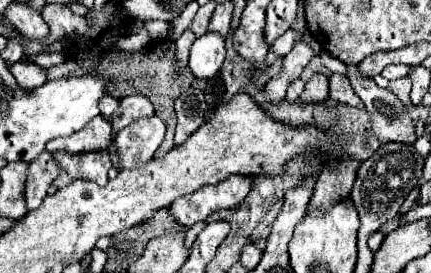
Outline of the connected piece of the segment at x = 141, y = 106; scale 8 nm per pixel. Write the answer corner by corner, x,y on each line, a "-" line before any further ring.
129,95
125,99
119,99
119,107
111,115
113,133
121,131
125,125
129,125
135,119
149,117
149,115
153,115
153,105
151,105
151,101
147,97
143,97
143,95

